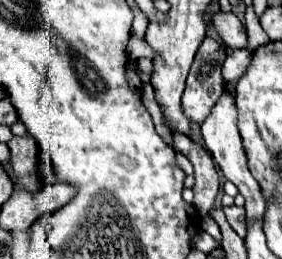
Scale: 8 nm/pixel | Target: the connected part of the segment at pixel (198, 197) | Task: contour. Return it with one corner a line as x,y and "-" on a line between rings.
173,134
175,140
175,148
187,156
195,168
195,200
193,206
199,210
201,216
209,214
217,192
219,192
219,174
215,168
215,162
211,158
211,154
197,142
191,142
191,138
187,138
185,134

